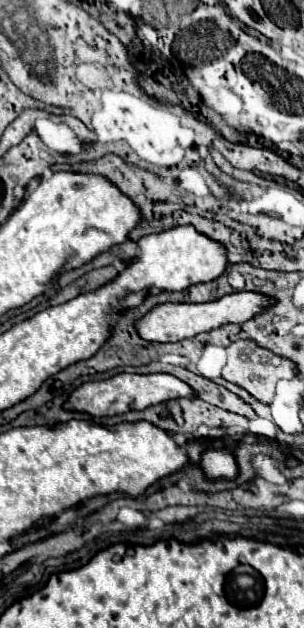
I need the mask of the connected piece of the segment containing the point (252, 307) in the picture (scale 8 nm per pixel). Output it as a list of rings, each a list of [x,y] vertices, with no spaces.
[[[251,291],[231,293],[211,303],[165,303],[165,305],[151,309],[143,319],[139,319],[137,331],[145,341],[159,341],[159,343],[181,341],[187,337],[195,337],[203,331],[211,331],[215,327],[227,325],[227,323],[245,323],[247,319],[259,315],[259,311],[267,307],[267,303],[271,303],[271,299],[267,299],[265,295],[255,295]]]

